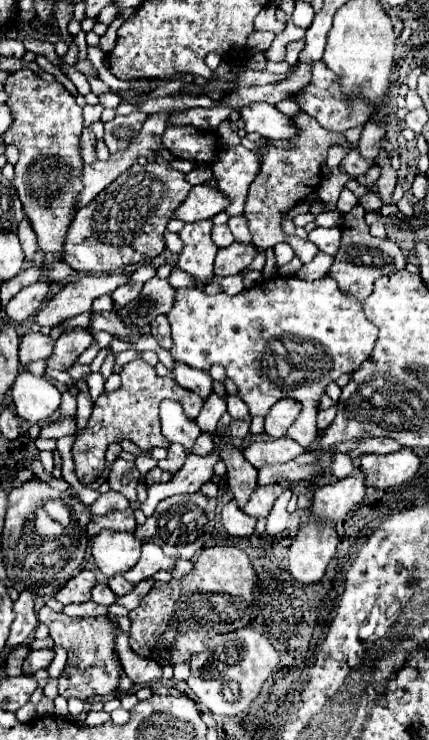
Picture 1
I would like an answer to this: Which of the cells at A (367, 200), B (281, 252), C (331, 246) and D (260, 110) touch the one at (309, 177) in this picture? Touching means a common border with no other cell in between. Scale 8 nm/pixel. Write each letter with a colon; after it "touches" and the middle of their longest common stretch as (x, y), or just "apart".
A: apart
B: touches (288, 244)
C: touches (313, 243)
D: touches (297, 127)

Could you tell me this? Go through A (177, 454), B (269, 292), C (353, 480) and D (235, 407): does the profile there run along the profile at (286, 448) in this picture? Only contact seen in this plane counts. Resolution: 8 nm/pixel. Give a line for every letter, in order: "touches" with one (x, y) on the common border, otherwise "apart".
A: apart
B: touches (297, 442)
C: apart
D: apart

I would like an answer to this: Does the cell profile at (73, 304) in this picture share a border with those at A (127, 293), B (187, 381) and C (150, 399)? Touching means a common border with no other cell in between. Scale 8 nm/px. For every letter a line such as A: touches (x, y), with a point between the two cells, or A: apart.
A: touches (119, 286)
B: apart
C: apart

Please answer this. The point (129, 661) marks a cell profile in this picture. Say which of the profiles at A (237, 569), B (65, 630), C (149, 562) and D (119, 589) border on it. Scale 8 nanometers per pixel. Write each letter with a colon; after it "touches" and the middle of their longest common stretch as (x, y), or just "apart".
A: touches (135, 651)
B: touches (116, 656)
C: apart
D: apart

